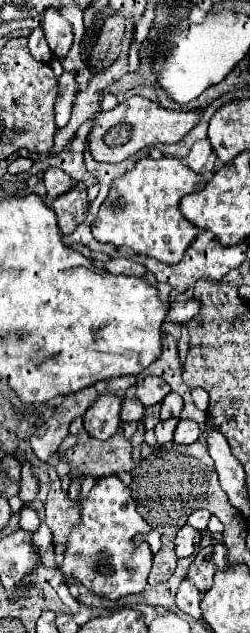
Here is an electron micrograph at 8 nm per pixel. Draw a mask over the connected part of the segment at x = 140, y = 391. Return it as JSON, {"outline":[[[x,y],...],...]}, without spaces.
{"outline":[[[147,376],[145,380],[139,380],[135,384],[135,396],[143,402],[143,406],[159,404],[163,400],[163,396],[169,392],[171,392],[169,384],[165,384],[165,380],[161,380],[161,378],[153,378],[153,376]]]}

